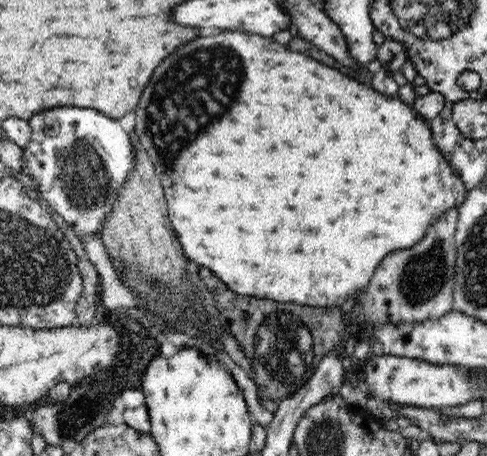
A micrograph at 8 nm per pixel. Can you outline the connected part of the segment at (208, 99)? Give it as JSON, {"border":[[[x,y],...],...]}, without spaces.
{"border":[[[221,33],[183,45],[153,71],[135,115],[135,135],[161,177],[169,203],[169,217],[183,245],[185,258],[201,267],[209,267],[239,295],[310,307],[341,306],[357,293],[365,292],[369,279],[372,279],[371,273],[379,267],[385,255],[420,243],[425,238],[425,231],[449,208],[458,208],[468,193],[457,170],[437,148],[430,124],[415,114],[411,104],[404,103],[398,95],[394,98],[383,96],[371,85],[363,84],[337,68],[327,66],[303,52],[289,50],[287,46],[276,43],[275,39],[262,35]]]}

